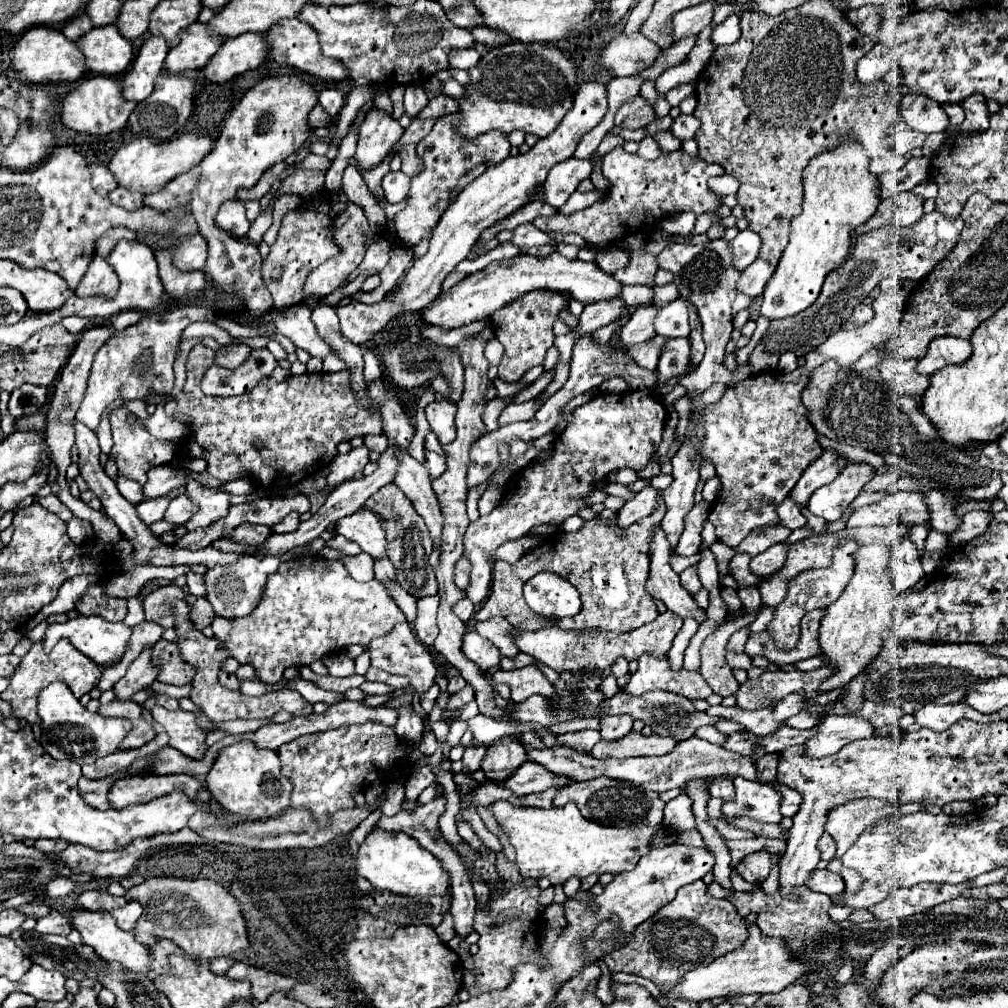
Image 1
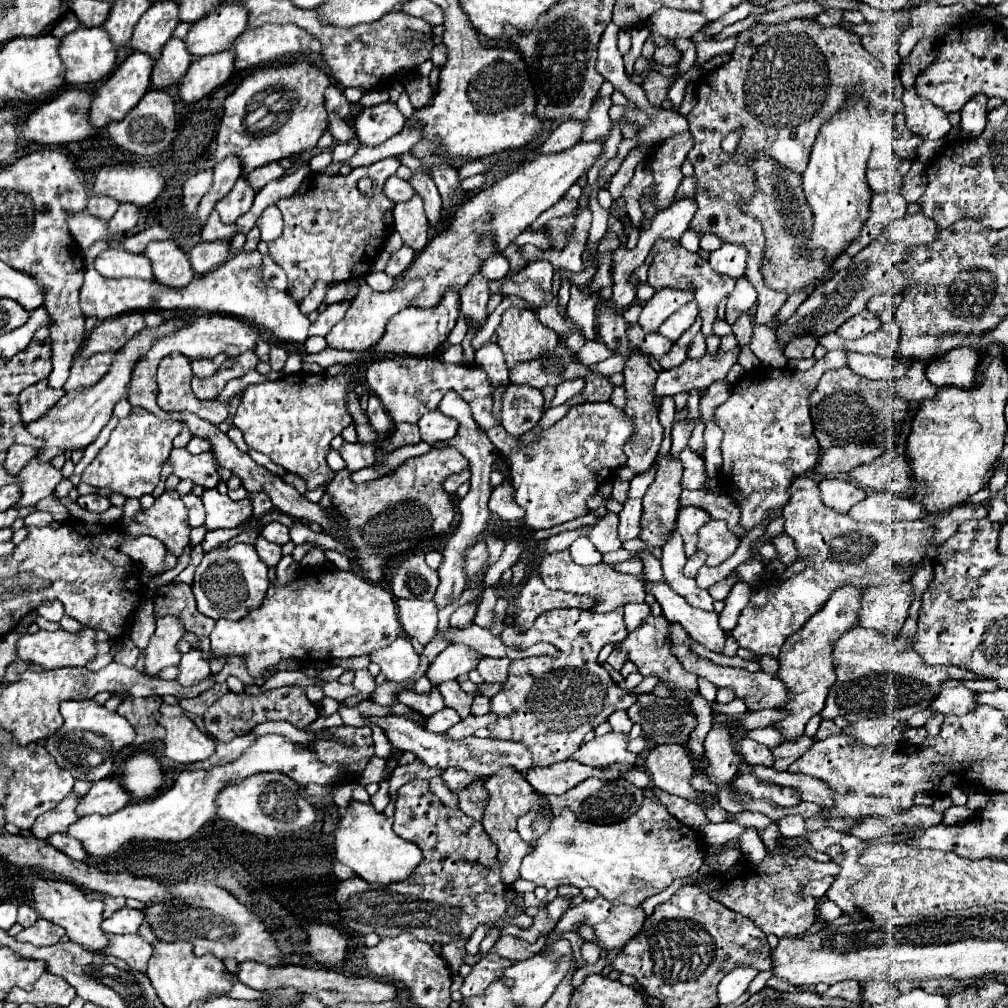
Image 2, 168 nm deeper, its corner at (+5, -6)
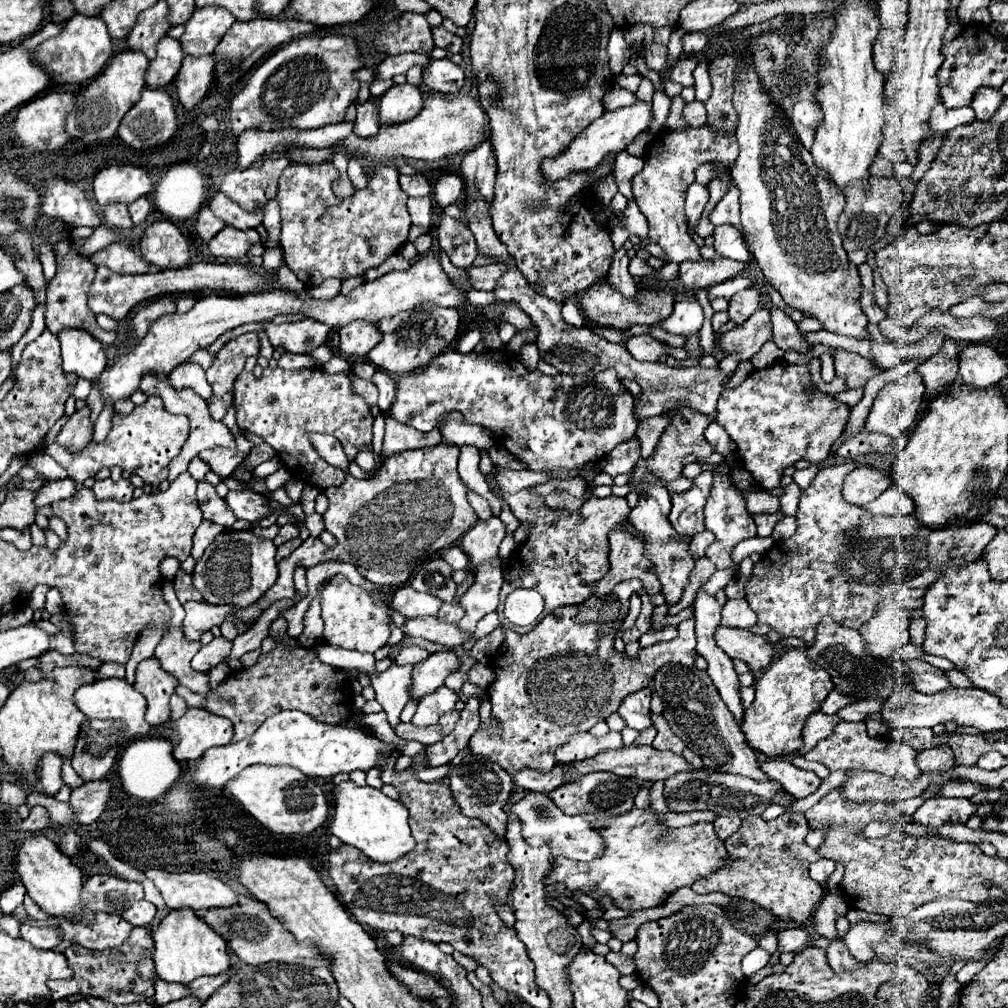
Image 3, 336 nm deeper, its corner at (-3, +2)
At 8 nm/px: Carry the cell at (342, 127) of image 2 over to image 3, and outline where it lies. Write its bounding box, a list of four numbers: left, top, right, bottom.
[354,101,378,137]

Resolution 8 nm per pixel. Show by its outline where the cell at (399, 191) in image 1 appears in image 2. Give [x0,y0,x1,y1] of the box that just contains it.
[384,175,414,203]

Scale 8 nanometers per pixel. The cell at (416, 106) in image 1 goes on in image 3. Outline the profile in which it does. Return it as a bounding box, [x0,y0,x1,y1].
[424,59,464,95]

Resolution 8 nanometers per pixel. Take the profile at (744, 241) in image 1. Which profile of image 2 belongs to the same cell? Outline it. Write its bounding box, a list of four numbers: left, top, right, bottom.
[710,243,748,279]

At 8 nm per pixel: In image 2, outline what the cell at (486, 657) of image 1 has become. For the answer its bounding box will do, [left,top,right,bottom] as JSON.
[426,643,478,685]

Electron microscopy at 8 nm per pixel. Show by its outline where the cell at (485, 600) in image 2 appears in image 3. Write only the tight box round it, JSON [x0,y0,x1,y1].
[460,517,504,567]

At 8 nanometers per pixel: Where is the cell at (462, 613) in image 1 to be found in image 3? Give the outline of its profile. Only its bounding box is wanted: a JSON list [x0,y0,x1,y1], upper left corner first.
[458,559,502,633]

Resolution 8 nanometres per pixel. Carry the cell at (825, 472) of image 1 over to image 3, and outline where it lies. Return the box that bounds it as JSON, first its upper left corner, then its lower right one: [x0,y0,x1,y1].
[864,371,924,437]

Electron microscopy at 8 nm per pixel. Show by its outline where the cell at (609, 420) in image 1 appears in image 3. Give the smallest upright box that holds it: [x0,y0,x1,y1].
[390,351,638,471]

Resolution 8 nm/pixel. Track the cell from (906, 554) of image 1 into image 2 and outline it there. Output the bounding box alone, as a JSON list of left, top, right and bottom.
[860,583,914,639]

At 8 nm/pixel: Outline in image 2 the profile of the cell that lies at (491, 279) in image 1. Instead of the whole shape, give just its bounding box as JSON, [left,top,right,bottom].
[376,287,462,357]

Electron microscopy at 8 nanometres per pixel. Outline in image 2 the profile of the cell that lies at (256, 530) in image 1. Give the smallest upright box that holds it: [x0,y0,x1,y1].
[254,535,282,567]

